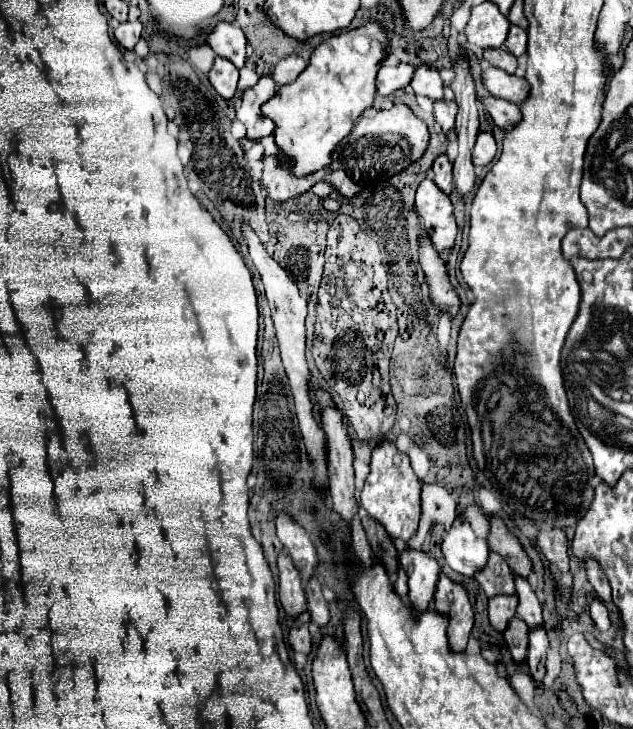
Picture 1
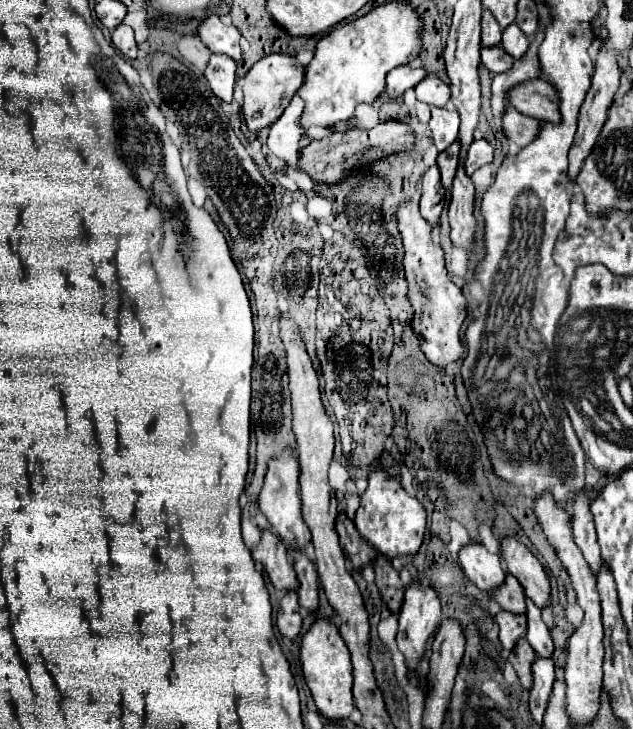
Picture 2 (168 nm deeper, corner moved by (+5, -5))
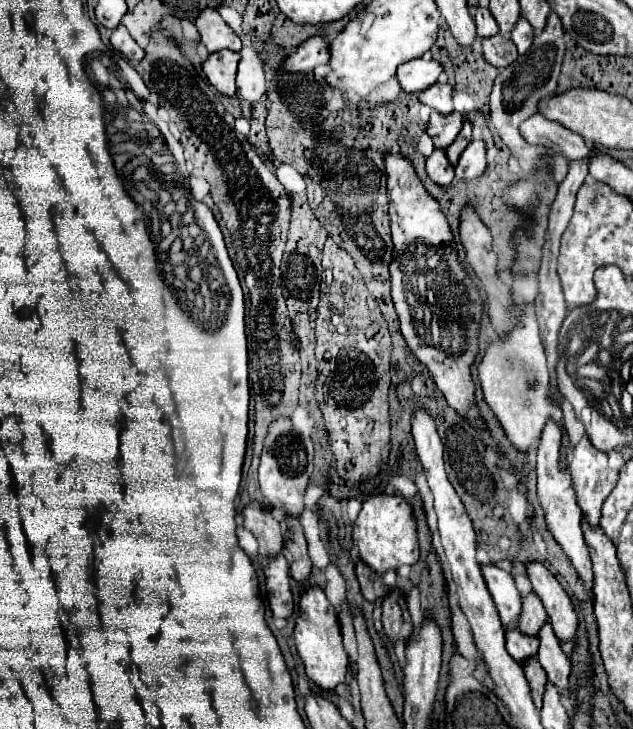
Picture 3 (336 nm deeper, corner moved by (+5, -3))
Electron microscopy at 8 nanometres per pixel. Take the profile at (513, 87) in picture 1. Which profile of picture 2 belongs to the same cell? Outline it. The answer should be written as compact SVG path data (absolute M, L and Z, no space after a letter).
M534 79L514 87L510 91L510 105L516 107L520 113L542 121L562 121L562 115L558 111L558 93L544 79Z

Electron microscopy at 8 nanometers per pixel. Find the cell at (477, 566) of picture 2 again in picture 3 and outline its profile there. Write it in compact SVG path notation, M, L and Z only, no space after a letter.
M482 565L482 575L486 579L486 587L496 603L504 627L514 627L522 607L522 595L514 585L512 575L496 565Z

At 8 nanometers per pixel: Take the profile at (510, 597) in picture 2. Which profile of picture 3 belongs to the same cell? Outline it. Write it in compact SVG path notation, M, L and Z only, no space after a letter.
M528 593L522 597L522 613L518 617L518 629L528 635L538 635L538 629L546 621L546 611L542 601L534 595Z

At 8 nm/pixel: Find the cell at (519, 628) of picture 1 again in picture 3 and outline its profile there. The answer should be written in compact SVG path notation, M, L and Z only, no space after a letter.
M536 657L526 659L526 661L522 663L522 669L524 669L524 675L526 675L526 679L528 679L534 705L540 709L540 707L542 707L542 689L544 689L544 685L546 685L546 671L542 669L542 665L538 665L538 659L536 659Z

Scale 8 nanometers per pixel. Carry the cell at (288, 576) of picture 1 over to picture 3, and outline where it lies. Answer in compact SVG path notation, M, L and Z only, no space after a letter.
M250 503L244 509L244 527L258 539L258 553L264 559L274 559L284 551L284 537L278 525L278 519L262 509L258 503Z

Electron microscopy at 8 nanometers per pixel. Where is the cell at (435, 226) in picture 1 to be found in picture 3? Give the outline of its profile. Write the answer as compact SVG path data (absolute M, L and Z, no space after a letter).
M436 149L428 159L426 159L426 175L440 187L446 187L454 179L454 169L446 159L446 153L442 149Z

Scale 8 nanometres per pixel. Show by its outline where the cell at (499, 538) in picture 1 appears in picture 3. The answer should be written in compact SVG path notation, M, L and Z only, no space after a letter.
M528 561L526 573L530 575L534 593L540 597L546 609L546 615L554 627L556 637L574 641L578 629L578 617L576 611L572 609L568 593L560 587L556 577L540 561Z

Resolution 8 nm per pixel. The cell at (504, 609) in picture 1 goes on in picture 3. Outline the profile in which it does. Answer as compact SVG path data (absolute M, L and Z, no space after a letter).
M506 629L506 649L516 661L524 661L526 657L534 657L538 651L538 637L526 635L520 629Z

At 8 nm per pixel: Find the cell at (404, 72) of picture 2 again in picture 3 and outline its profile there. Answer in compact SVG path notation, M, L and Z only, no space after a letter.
M412 59L408 63L402 63L398 67L398 83L402 91L406 93L418 93L432 83L438 81L438 75L442 73L442 65L438 61L426 61L426 59Z

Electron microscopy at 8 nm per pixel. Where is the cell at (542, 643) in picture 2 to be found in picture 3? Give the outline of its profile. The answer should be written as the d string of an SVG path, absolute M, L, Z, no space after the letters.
M544 623L540 633L540 647L538 647L538 661L546 669L548 681L562 689L564 695L568 695L568 675L570 675L570 659L560 649L558 639L550 627L550 623Z

